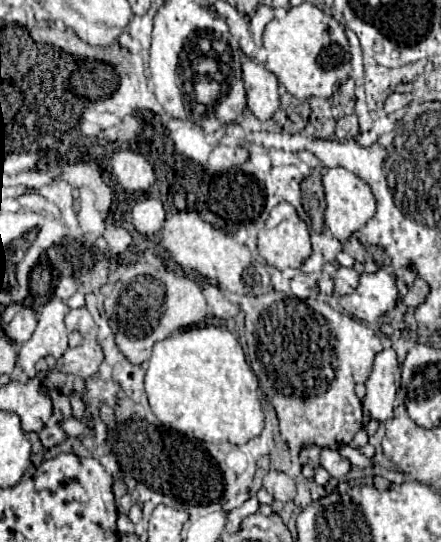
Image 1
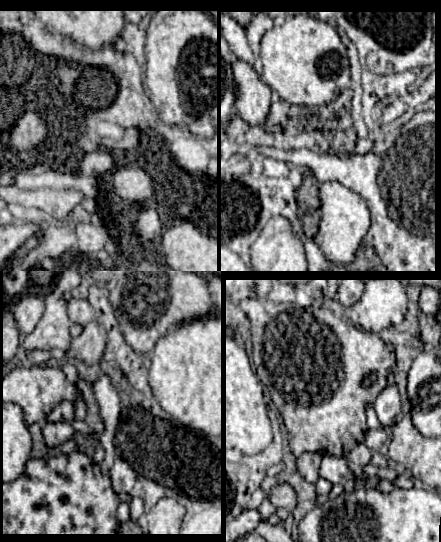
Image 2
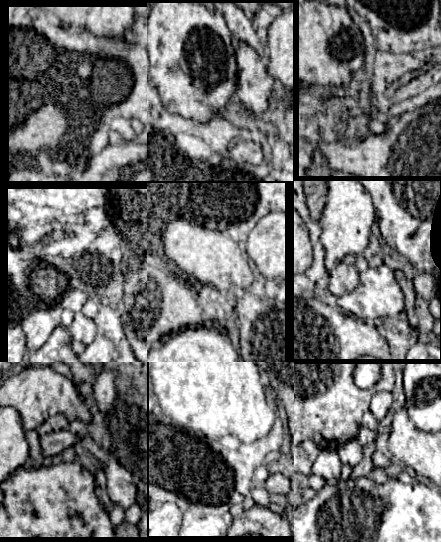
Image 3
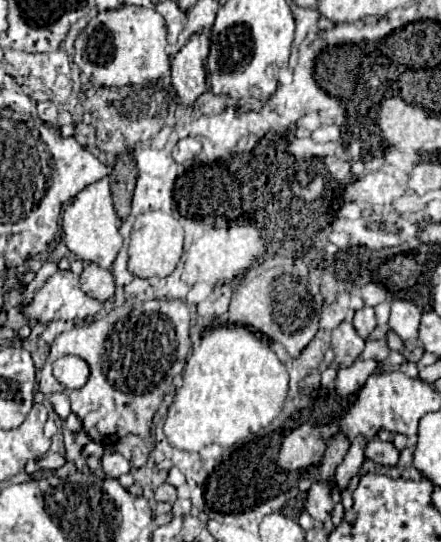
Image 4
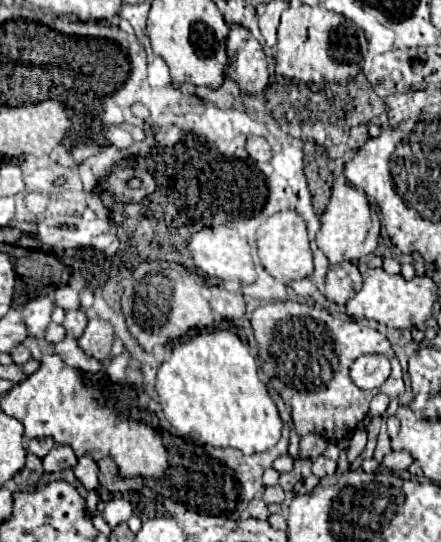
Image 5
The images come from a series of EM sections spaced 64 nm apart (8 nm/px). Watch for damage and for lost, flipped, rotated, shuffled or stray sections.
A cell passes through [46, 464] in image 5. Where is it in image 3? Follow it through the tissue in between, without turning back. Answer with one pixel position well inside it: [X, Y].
[56, 443]

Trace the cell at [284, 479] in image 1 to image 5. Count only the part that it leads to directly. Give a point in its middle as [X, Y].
[273, 494]

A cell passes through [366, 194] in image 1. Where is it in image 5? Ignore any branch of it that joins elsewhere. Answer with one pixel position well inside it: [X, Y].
[350, 229]

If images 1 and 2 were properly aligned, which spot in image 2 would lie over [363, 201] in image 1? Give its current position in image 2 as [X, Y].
[357, 212]

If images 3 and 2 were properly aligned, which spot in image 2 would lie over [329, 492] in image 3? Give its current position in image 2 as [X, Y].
[334, 498]

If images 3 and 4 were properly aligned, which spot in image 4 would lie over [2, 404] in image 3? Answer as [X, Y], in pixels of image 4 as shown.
[438, 409]

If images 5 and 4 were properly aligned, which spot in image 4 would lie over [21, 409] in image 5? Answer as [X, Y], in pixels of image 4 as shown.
[419, 409]

